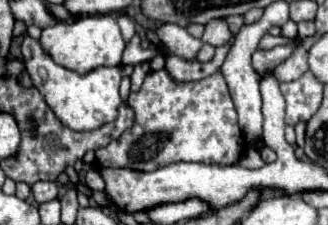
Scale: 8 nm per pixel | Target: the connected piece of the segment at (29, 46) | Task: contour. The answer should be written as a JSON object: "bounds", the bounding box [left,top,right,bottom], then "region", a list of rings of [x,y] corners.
{"bounds":[21,36,133,130],"region":[[[29,36],[23,38],[21,44],[23,64],[27,74],[33,80],[33,86],[43,94],[45,102],[51,106],[55,116],[69,126],[71,130],[95,130],[107,122],[113,122],[117,118],[117,108],[121,104],[119,96],[119,84],[125,76],[130,76],[133,68],[130,65],[113,66],[113,68],[95,68],[87,74],[77,74],[73,70],[67,70],[51,60],[51,56],[41,48],[39,40],[33,40]]]}

